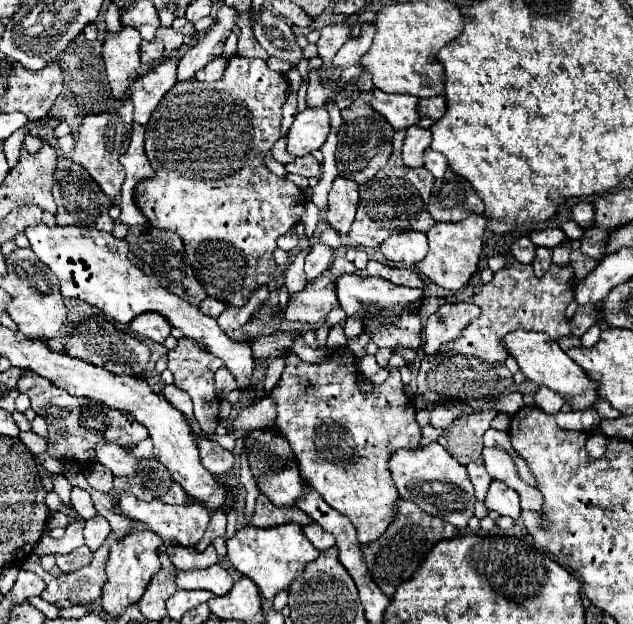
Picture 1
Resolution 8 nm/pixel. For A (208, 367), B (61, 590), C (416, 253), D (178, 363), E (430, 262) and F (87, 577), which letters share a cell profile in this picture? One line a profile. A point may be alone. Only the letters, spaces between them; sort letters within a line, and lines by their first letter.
A D
B F
C
E

